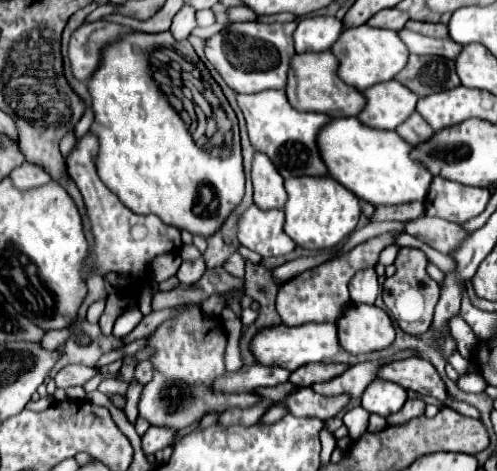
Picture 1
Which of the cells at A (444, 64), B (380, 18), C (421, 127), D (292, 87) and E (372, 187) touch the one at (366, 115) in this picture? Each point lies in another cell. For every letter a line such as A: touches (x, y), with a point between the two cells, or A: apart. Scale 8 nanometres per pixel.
A: touches (406, 86)
B: apart
C: touches (406, 120)
D: touches (364, 103)
E: touches (373, 128)

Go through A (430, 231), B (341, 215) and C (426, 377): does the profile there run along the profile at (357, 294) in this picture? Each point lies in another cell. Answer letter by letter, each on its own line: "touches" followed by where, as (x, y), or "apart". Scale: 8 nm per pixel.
A: apart
B: apart
C: apart

